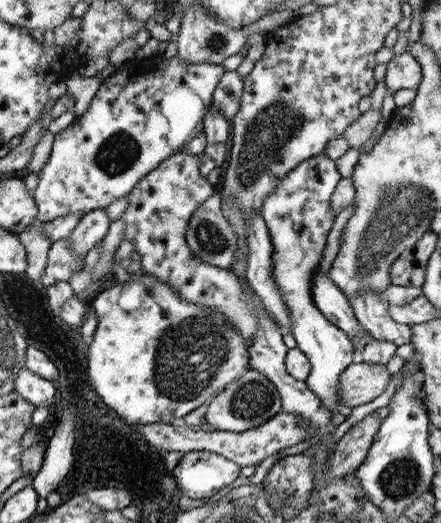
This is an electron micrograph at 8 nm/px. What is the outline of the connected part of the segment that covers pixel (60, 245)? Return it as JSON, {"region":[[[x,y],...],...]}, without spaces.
{"region":[[[56,240],[51,242],[47,250],[47,259],[40,275],[41,283],[47,287],[56,281],[67,281],[70,276],[82,268],[80,262],[72,252],[68,250],[68,240]]]}

